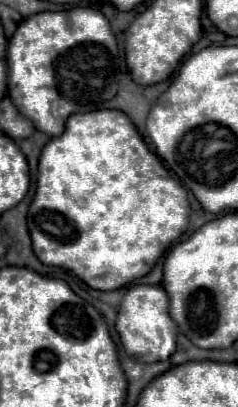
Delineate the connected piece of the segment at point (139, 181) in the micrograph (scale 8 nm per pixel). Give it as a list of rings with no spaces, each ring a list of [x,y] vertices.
[[[101,109],[101,111],[89,111],[89,113],[75,113],[67,119],[67,127],[65,133],[51,139],[39,157],[39,175],[37,175],[37,191],[33,197],[33,203],[29,207],[29,233],[33,239],[33,251],[39,257],[41,263],[45,265],[55,265],[55,267],[65,267],[69,271],[73,271],[77,277],[81,277],[89,287],[99,289],[99,291],[113,291],[113,289],[121,289],[125,285],[129,285],[131,281],[147,275],[153,265],[157,263],[157,259],[163,255],[163,251],[181,237],[181,233],[187,229],[189,223],[189,201],[187,201],[187,191],[183,189],[183,185],[171,177],[171,173],[165,169],[165,165],[161,163],[161,159],[145,145],[145,141],[141,139],[141,135],[137,133],[135,125],[131,123],[131,119],[117,109]]]

